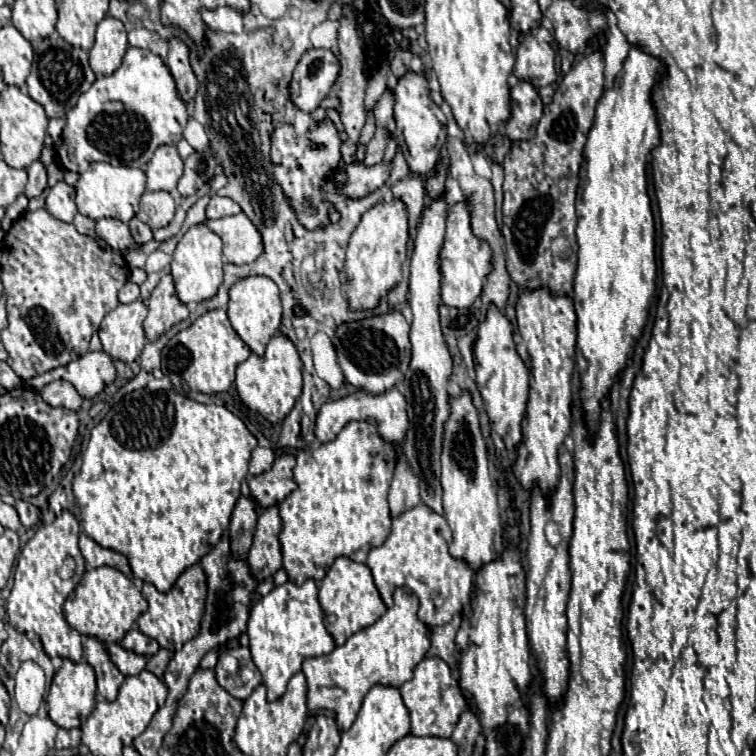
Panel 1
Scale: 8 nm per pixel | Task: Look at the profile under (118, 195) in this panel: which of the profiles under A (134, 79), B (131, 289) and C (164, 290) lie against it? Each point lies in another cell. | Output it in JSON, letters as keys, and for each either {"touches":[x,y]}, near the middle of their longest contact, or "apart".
{"A":{"touches":[111,164]},"B":"apart","C":"apart"}

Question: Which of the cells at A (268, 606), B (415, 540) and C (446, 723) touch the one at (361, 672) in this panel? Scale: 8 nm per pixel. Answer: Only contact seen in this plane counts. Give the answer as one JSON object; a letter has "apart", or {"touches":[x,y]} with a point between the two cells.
{"A":{"touches":[315,656]},"B":{"touches":[418,604]},"C":{"touches":[411,672]}}

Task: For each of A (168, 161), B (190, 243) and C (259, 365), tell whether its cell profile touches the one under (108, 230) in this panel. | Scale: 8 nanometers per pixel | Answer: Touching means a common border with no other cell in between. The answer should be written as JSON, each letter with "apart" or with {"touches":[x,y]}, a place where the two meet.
{"A":"apart","B":"apart","C":"apart"}

